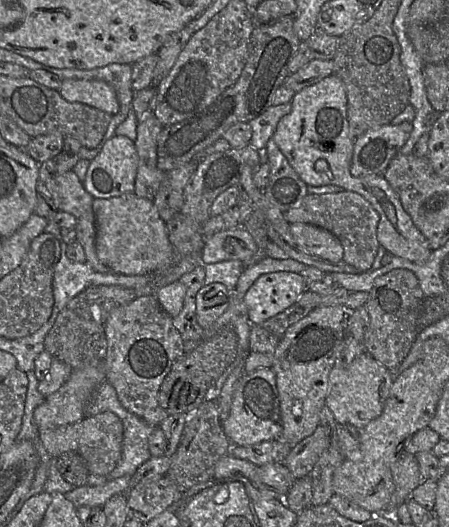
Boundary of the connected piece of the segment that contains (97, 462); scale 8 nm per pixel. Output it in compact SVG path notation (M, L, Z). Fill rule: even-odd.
M110 411L84 417L72 424L45 429L38 428L38 435L51 457L58 458L69 451L76 452L84 459L90 474L108 475L116 467L121 457L123 424L120 418Z

